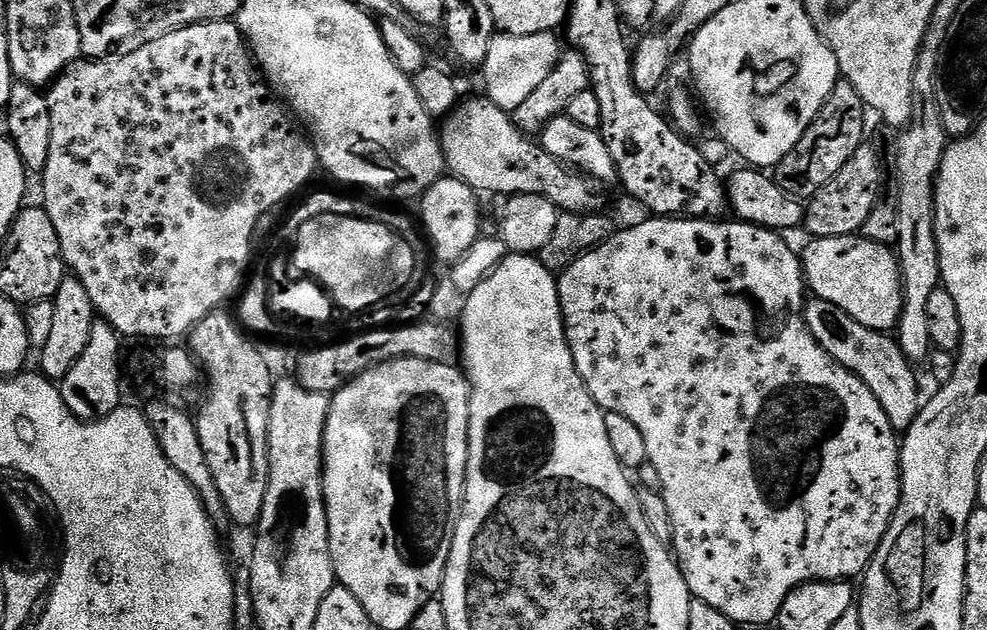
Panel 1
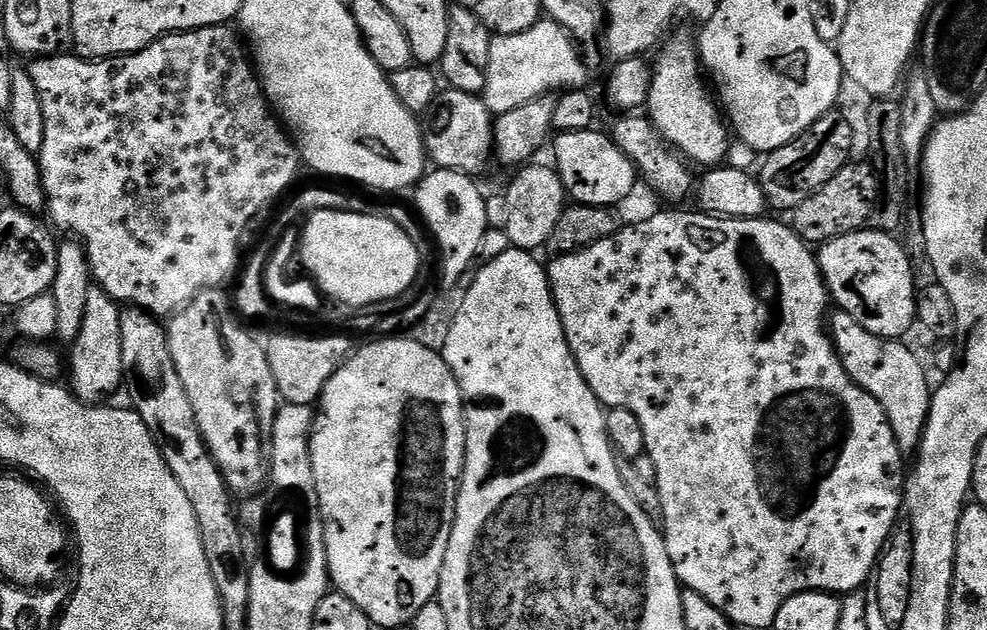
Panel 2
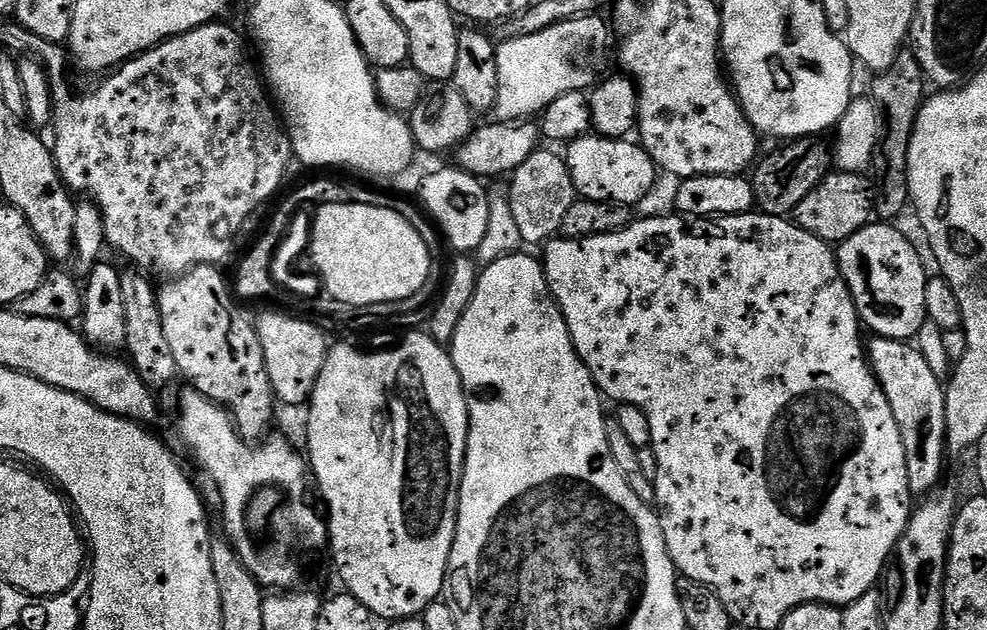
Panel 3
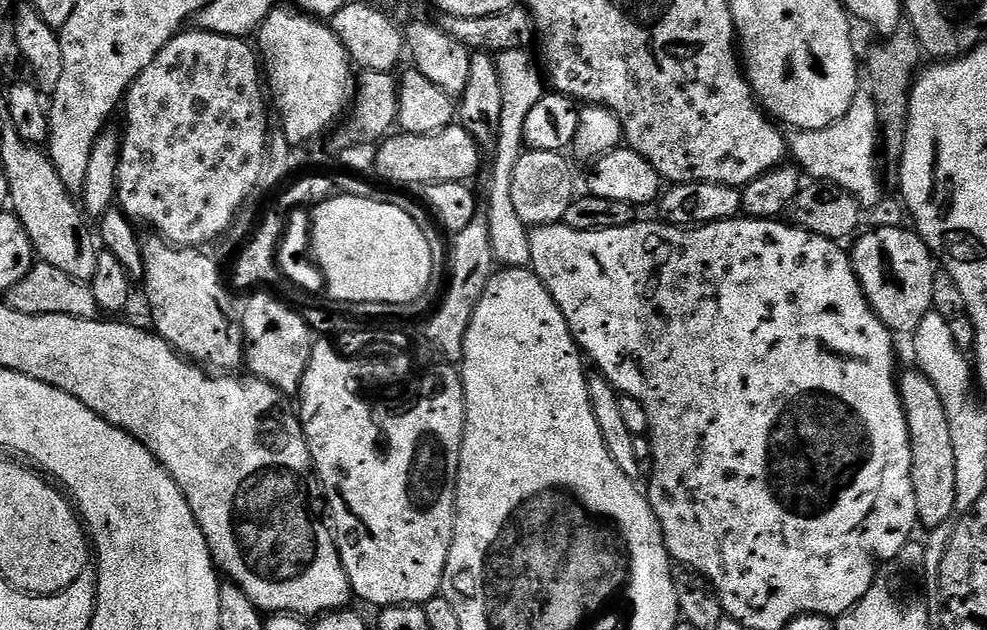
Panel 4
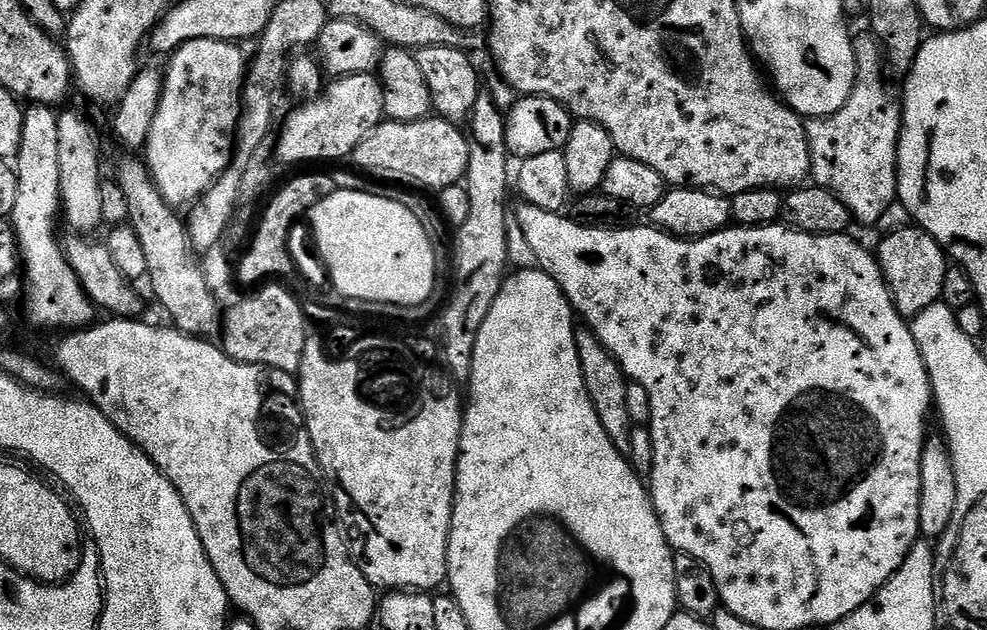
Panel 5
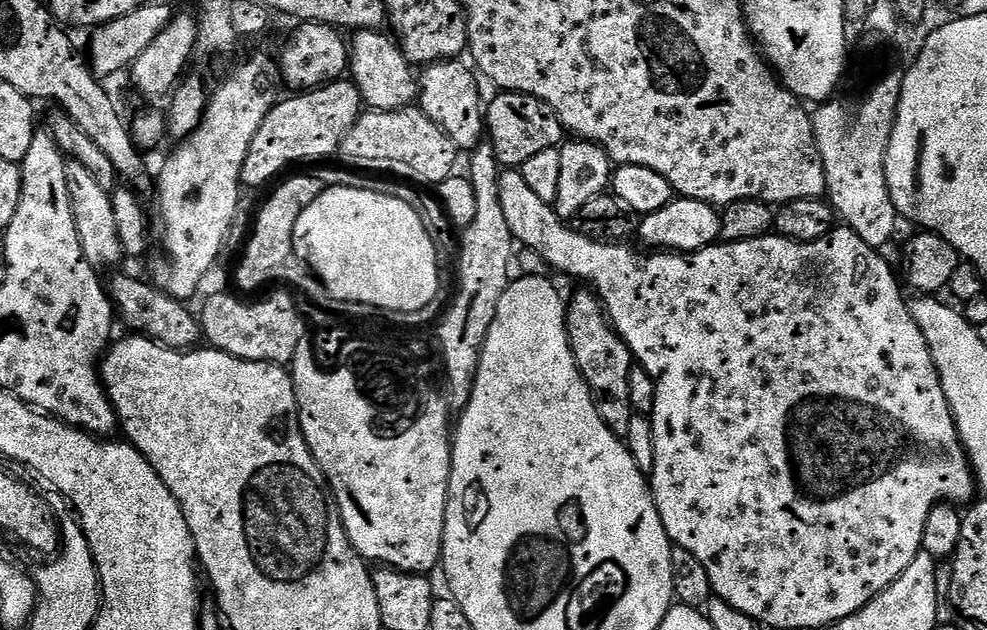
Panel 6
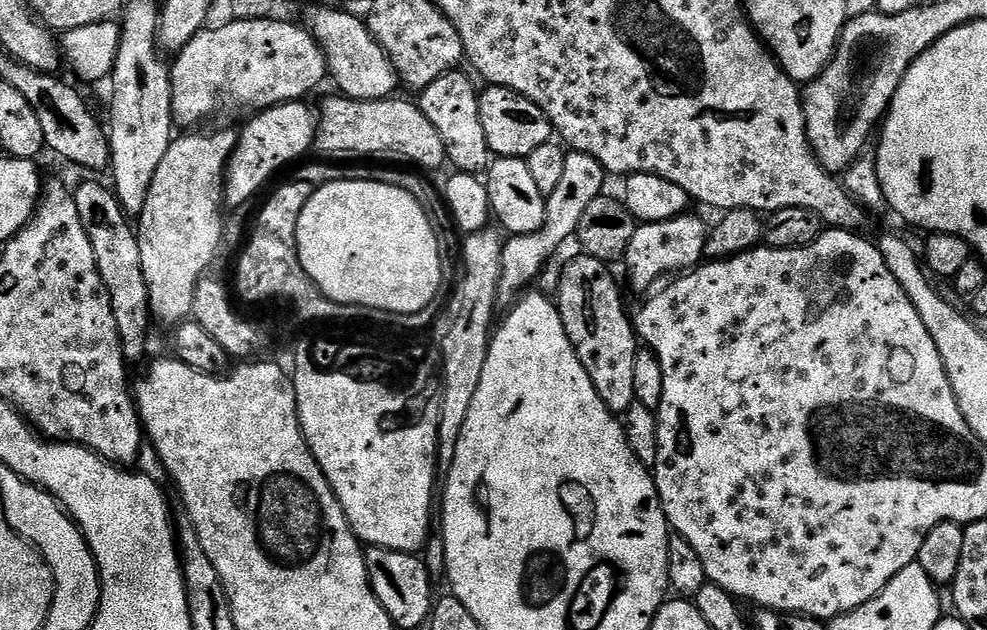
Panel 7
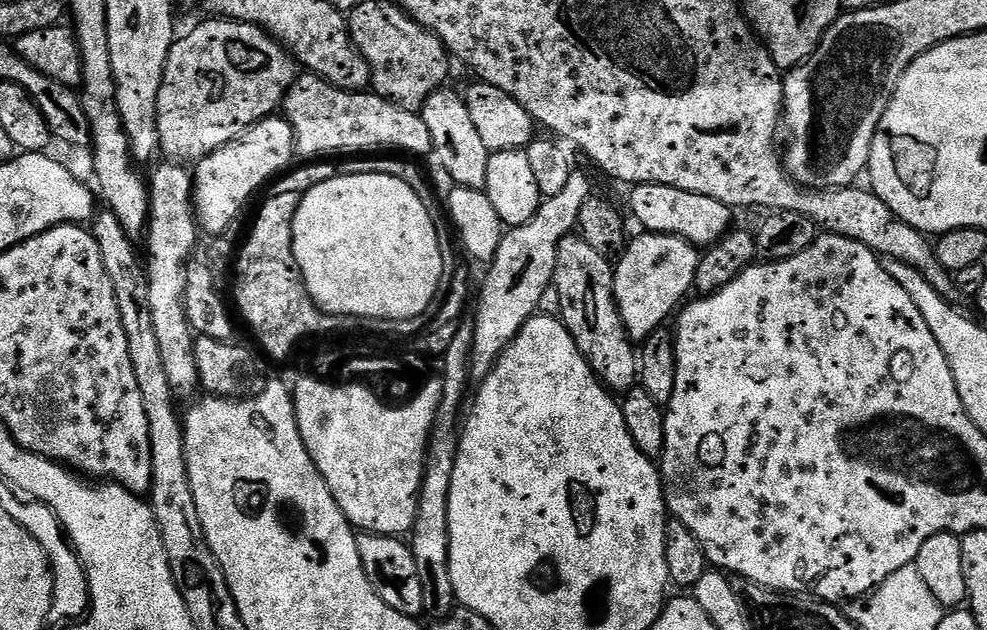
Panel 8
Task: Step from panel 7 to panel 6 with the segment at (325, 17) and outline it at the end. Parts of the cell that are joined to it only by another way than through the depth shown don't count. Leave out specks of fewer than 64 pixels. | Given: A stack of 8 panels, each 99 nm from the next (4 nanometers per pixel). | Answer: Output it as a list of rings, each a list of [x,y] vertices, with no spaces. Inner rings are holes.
[[[362,30],[350,40],[350,79],[358,86],[365,105],[377,112],[393,112],[415,105],[418,100],[418,72],[402,54],[391,35],[380,30]]]

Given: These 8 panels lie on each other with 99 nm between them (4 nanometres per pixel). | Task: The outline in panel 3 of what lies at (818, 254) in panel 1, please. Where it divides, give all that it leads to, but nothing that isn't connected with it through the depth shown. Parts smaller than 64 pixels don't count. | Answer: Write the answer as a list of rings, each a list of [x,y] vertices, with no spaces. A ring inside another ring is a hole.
[[[870,222],[858,234],[846,238],[835,249],[836,261],[842,278],[852,295],[856,313],[860,316],[861,325],[882,339],[894,339],[912,342],[919,337],[922,326],[928,320],[926,310],[926,282],[929,269],[924,269],[924,260],[920,252],[888,222]]]

